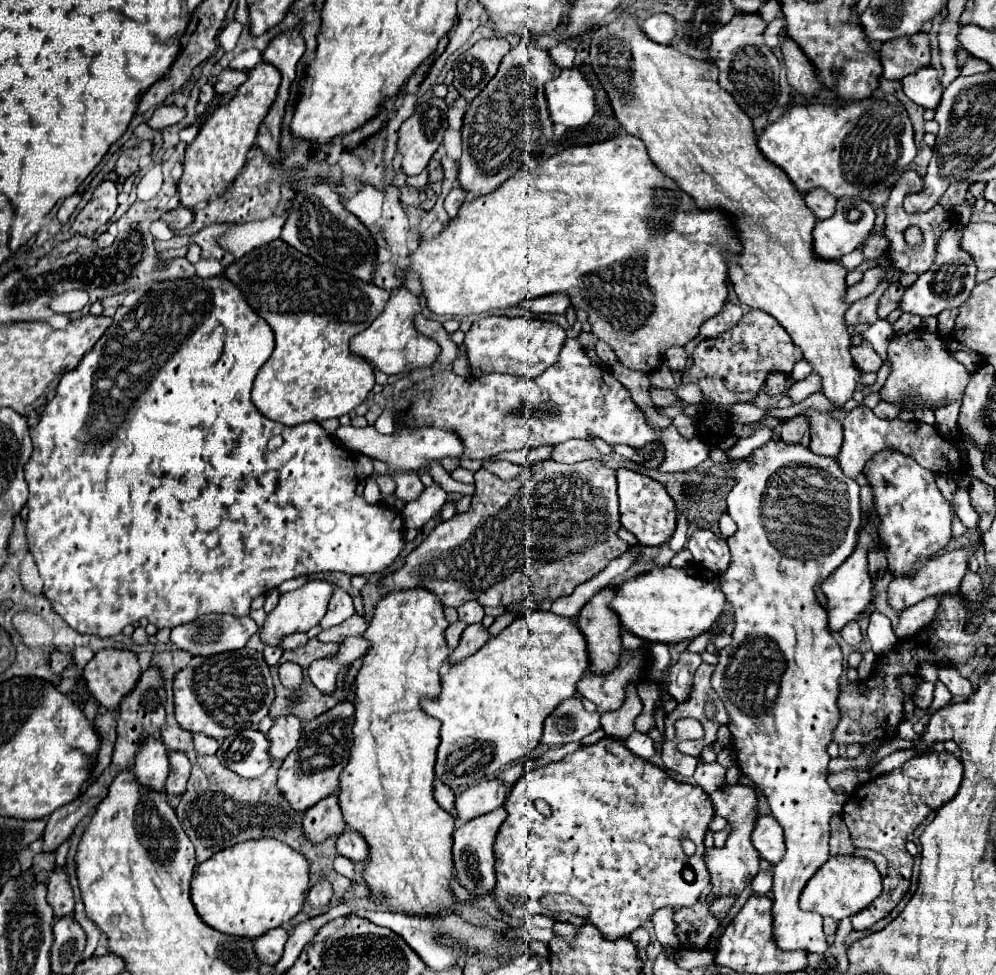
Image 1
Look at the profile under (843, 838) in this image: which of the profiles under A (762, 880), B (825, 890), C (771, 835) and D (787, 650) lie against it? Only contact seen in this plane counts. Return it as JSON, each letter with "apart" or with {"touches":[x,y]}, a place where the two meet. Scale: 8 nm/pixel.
{"A":"apart","B":{"touches":[842,855]},"C":"apart","D":{"touches":[828,836]}}

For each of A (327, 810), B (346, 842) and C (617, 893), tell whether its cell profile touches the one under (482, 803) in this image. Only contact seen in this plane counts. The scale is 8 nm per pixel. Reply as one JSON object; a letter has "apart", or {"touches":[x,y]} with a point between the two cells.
{"A":"apart","B":"apart","C":{"touches":[506,796]}}

